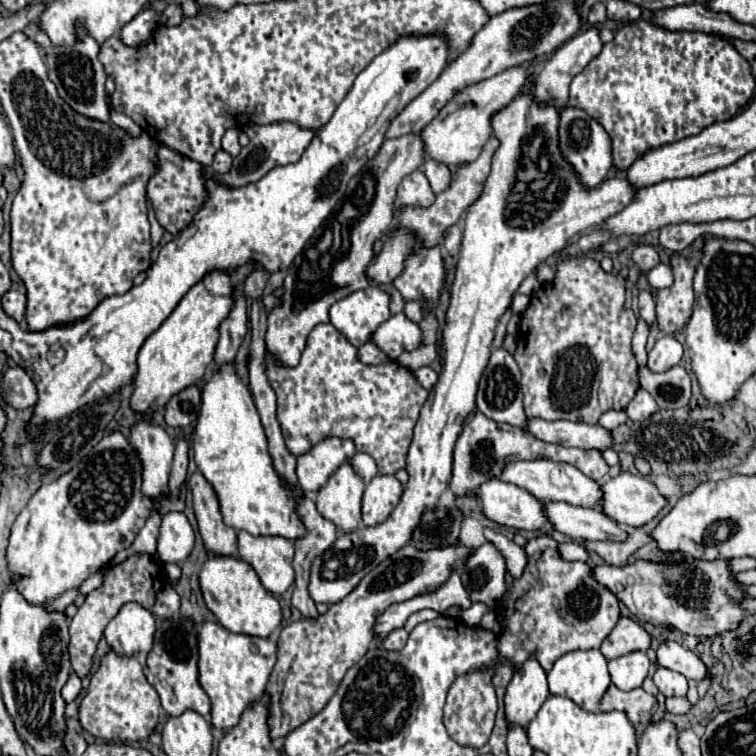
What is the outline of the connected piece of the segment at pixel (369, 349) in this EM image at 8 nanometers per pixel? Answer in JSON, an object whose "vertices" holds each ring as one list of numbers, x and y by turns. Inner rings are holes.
{"vertices":[[365,343,359,347,359,359,363,363,373,363,373,365,383,365,383,363,389,363,391,359,375,345,375,343]]}

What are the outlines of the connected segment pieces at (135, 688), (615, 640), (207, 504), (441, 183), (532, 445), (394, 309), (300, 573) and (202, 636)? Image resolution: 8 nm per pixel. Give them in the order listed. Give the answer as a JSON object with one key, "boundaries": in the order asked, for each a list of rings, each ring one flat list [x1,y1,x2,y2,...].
{"boundaries":[[[115,651,103,657,101,667,91,677,89,691,81,701,79,719,91,735,113,743,131,743,147,739,159,721,159,695,143,675,143,665,137,655,121,657]],[[621,617,619,623,613,627,609,637,601,645,601,653,605,659,623,657,633,651,647,651,651,647,649,633,633,619]],[[199,471,191,475,187,485,193,493,195,517,207,553,231,557,237,555,237,531,223,523,223,517,219,513,219,501,215,501,215,489,207,485,207,479]],[[427,159,425,161,423,173,429,179,429,185,431,185,431,189,435,193,445,191,449,187,449,183,451,183,451,171,449,171,449,167,439,163,439,161,435,161,435,159]],[[477,411,477,415,471,417,463,425,463,431,457,439,457,445,455,445,455,451,453,451,453,477,451,477,449,489,455,495,467,495,467,493,475,491,481,483,485,483,487,475,489,477,499,475,507,461,511,461,511,459,537,459,537,457,545,457,545,459,551,459,551,461,563,461,563,463,575,465,581,473,585,473,593,481,601,481,601,477,605,477,609,473,609,465,605,463,601,451,597,451,597,449,589,449,589,451,587,449,573,449,573,447,567,449,567,447,561,447,561,445,543,443,543,441,535,439,533,435,525,433,521,427,491,421,489,417,485,417,483,413]],[[380,285,386,293,391,296,390,302,390,312,391,315,395,315,403,311,405,301,403,300,401,294,392,285]],[[309,497,301,499,297,511,307,527,307,535,295,541,293,567,297,577,295,577,295,589,293,589,293,607,297,607,305,619,315,619,319,617,319,613,315,609,313,599,307,593,309,567,317,555,323,555,335,543,337,527,331,521,327,521,323,515,319,515,319,511,315,509,315,503]],[[205,621,197,635,197,651,199,683,211,699,211,723,221,731,229,731,239,723,243,709,265,693,267,679,277,661,277,641,273,637,231,633,219,623]]]}

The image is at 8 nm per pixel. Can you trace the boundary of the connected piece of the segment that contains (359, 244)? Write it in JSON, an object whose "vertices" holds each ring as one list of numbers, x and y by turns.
{"vertices":[[417,133,385,139,379,153,349,181,347,193,327,221,319,225,313,239,307,241,303,253,295,257,283,283,283,305,275,307,267,317,267,353,277,363,285,367,299,365,311,329,319,323,329,323,329,307,369,285,365,267,373,259,375,241,385,237,391,227,395,191,403,177,423,165,423,153,423,139]]}

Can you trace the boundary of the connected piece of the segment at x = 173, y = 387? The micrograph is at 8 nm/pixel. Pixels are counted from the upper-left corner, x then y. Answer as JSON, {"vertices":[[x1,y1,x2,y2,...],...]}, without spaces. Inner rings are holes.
{"vertices":[[213,271,201,283,191,287,173,309,173,313,165,319,165,323,147,337,139,351,139,369,133,379,135,389,131,395,131,409,137,415,151,419,151,413,165,407,173,395,203,379,207,367,213,363,213,353,219,337,217,327,227,317,231,305,231,277,227,273]]}

